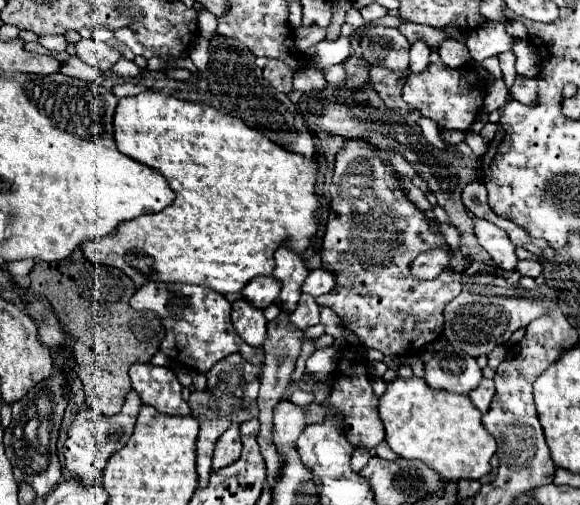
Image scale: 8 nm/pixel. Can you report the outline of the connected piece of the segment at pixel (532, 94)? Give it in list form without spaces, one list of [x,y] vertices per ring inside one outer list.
[[[517,78],[513,88],[513,98],[521,104],[537,104],[537,80],[535,78]]]

